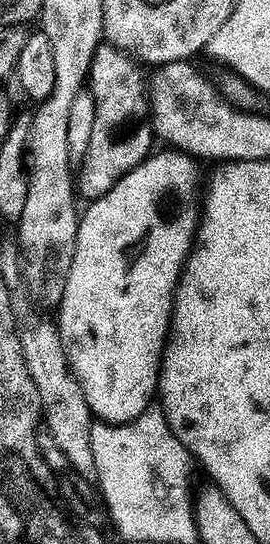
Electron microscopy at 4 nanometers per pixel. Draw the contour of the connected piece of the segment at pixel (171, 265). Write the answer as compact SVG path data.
M156 152L154 155L147 158L142 165L138 165L134 171L129 175L125 175L125 179L121 179L117 183L117 187L113 187L113 191L109 191L109 195L102 197L100 201L90 202L86 206L85 212L82 214L79 223L79 234L77 235L77 251L75 252L75 258L73 259L73 267L69 271L69 279L67 280L67 286L65 287L65 295L63 296L63 304L58 306L57 313L59 313L58 324L61 326L61 334L63 339L63 344L66 346L67 356L70 358L71 370L74 373L77 380L80 381L81 391L85 395L85 399L89 403L89 407L93 412L94 416L98 418L100 422L106 423L108 425L128 425L131 422L138 420L148 409L153 405L156 397L151 393L151 385L159 385L159 382L155 379L155 369L159 370L161 373L163 371L163 358L159 355L159 349L166 352L169 341L163 338L163 332L172 332L173 329L173 318L175 315L175 294L179 292L179 278L183 276L184 268L187 264L187 258L191 256L192 249L195 248L197 244L197 234L199 231L199 226L201 224L201 191L199 195L199 188L204 188L205 177L199 174L199 165L191 157L186 157L183 153L159 153Z

